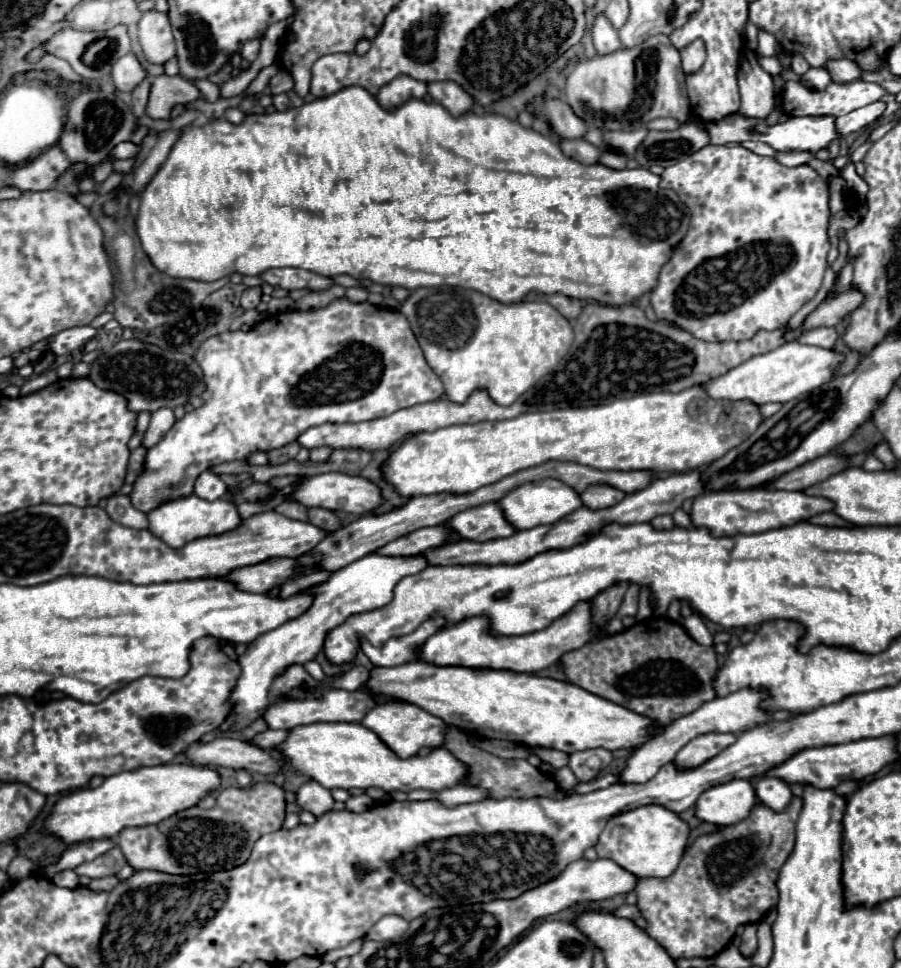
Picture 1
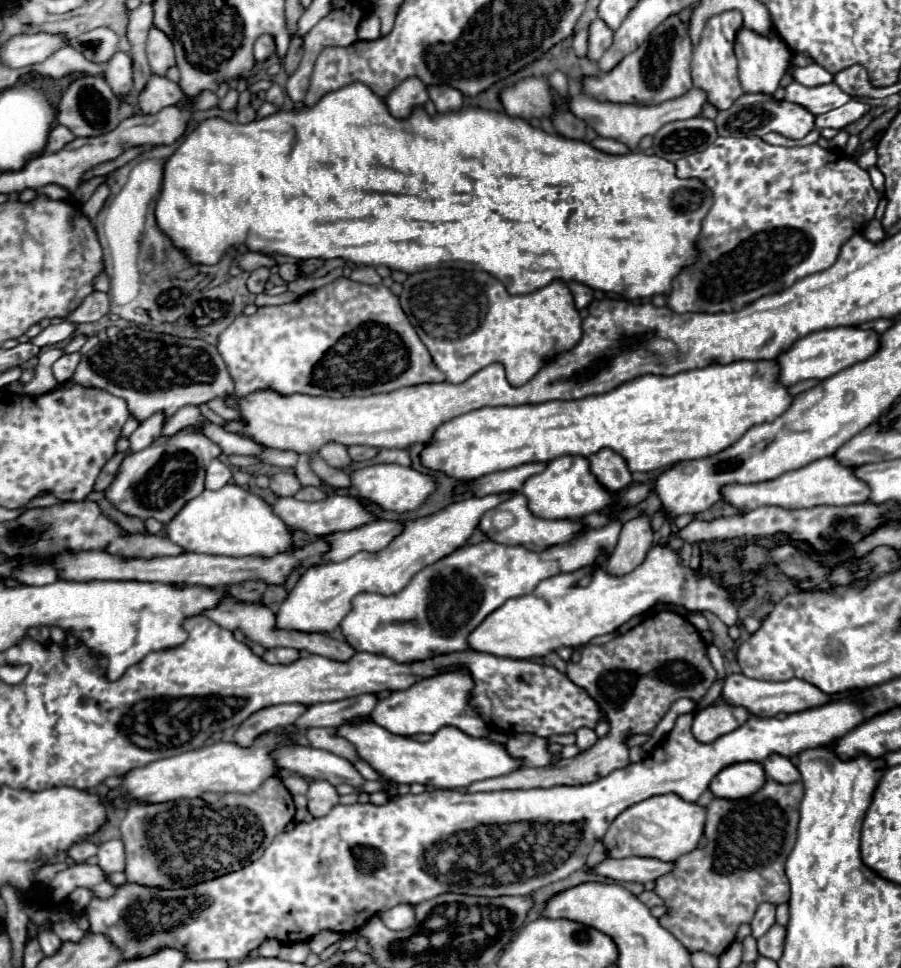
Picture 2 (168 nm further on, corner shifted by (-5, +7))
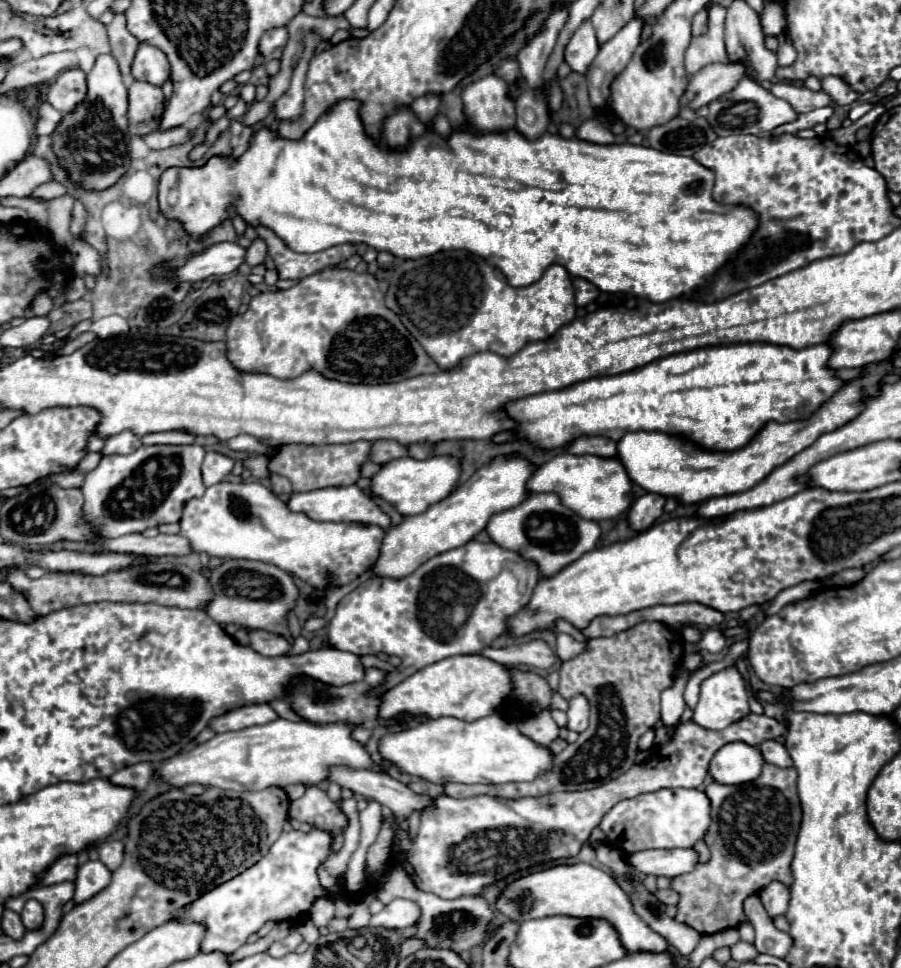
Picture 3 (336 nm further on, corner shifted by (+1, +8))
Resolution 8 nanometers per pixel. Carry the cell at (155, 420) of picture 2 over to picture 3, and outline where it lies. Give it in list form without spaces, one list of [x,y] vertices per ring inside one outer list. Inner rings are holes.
[[[124,431],[124,433],[118,433],[110,439],[106,439],[104,447],[102,447],[102,455],[126,455],[126,453],[132,453],[140,447],[140,437],[136,437],[132,431]]]

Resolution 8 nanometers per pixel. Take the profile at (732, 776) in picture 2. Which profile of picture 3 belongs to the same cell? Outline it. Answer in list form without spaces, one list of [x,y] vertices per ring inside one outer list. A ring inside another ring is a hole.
[[[726,743],[716,751],[710,761],[710,775],[718,783],[726,785],[742,785],[754,781],[762,771],[764,759],[758,747],[750,747],[748,743]]]

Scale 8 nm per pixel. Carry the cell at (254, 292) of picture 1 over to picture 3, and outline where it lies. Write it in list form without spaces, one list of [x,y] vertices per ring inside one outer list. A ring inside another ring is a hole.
[[[254,239],[246,249],[246,263],[254,267],[264,263],[264,257],[266,257],[266,243],[262,243],[262,239]]]

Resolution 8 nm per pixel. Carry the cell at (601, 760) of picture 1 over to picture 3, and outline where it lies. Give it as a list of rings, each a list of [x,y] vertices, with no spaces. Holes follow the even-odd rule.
[[[574,695],[574,699],[568,701],[568,729],[574,729],[582,733],[588,727],[588,699],[584,695]]]

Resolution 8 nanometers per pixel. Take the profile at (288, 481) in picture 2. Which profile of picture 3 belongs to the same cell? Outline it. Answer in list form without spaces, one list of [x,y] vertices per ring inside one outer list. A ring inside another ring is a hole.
[[[250,455],[250,457],[246,457],[246,459],[242,461],[242,465],[244,465],[246,469],[250,469],[252,477],[256,477],[256,479],[270,475],[270,471],[268,471],[268,459],[266,459],[264,455]]]

